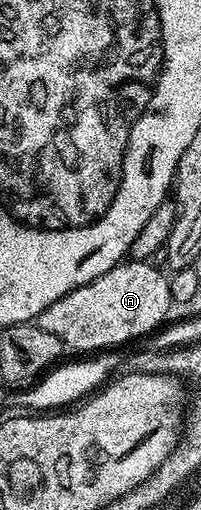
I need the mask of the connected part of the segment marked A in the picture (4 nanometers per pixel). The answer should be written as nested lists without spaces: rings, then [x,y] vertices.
[[[125,260],[106,271],[106,275],[56,300],[39,314],[36,323],[43,330],[58,335],[69,350],[108,351],[135,337],[147,338],[169,320],[168,308],[174,305],[169,278],[162,274],[148,261]]]

